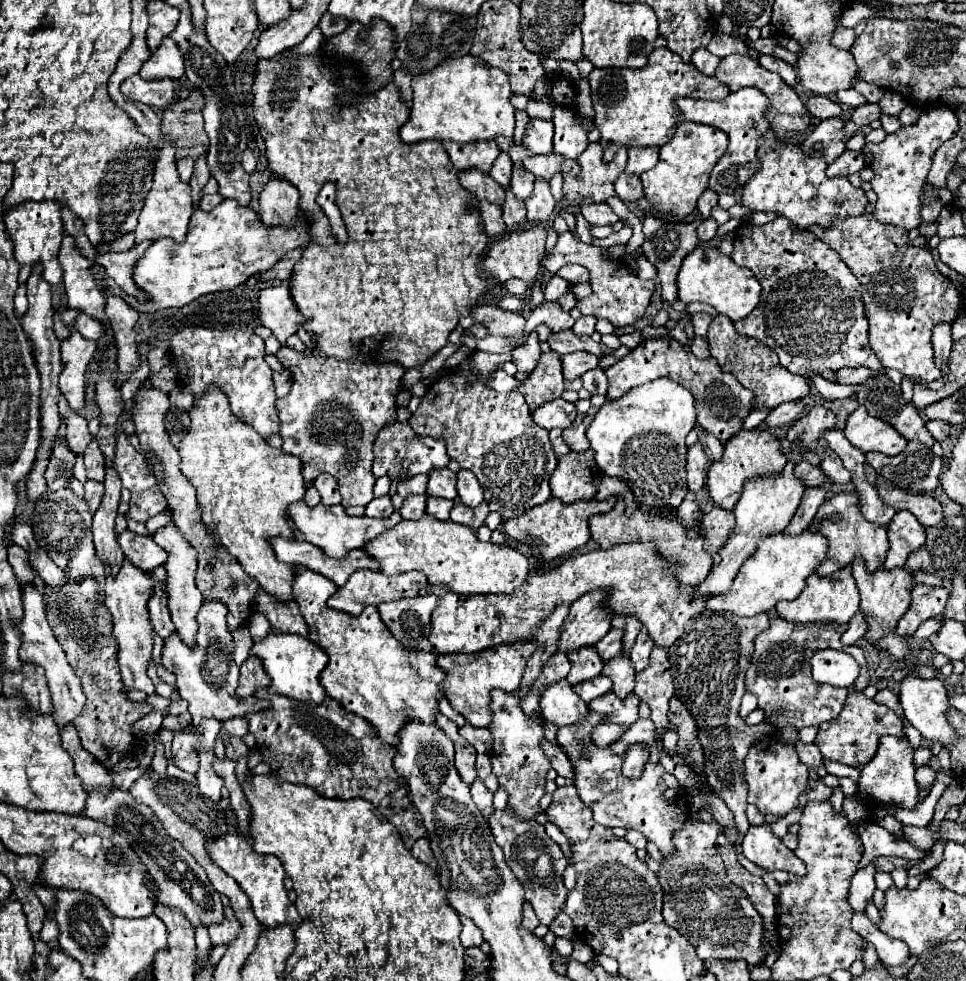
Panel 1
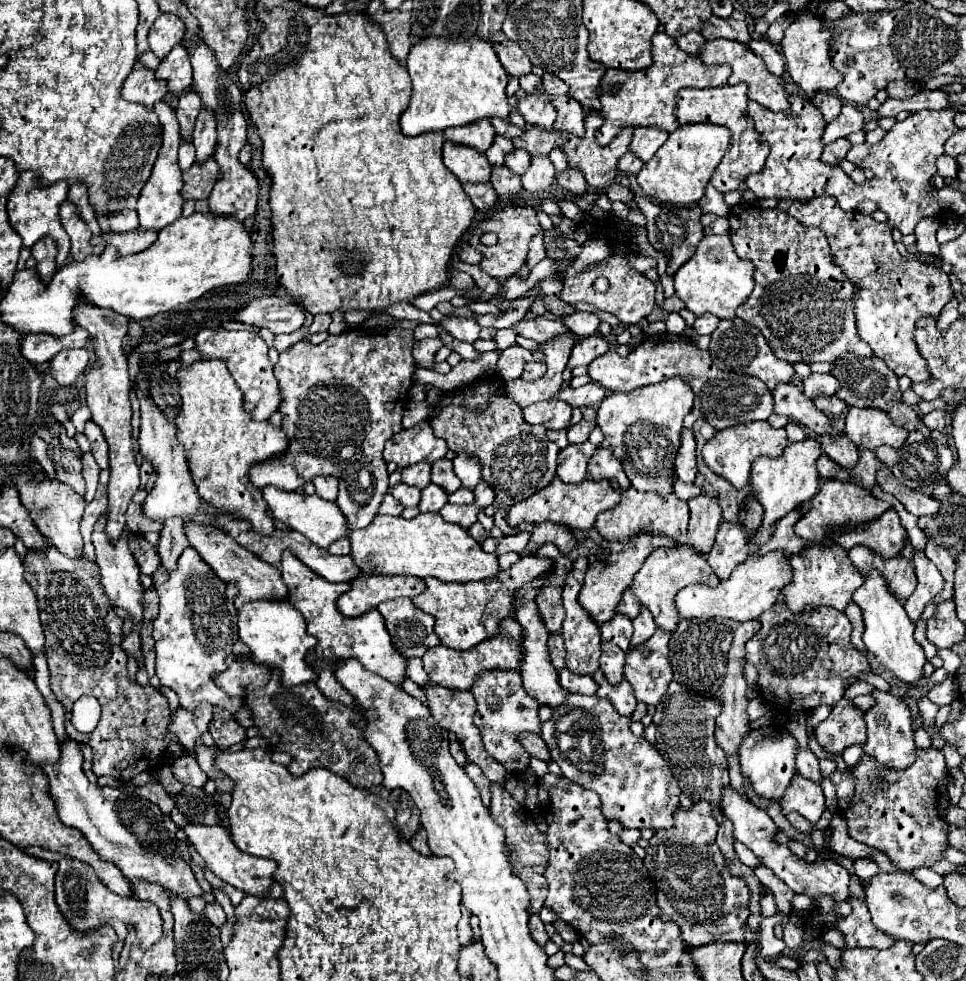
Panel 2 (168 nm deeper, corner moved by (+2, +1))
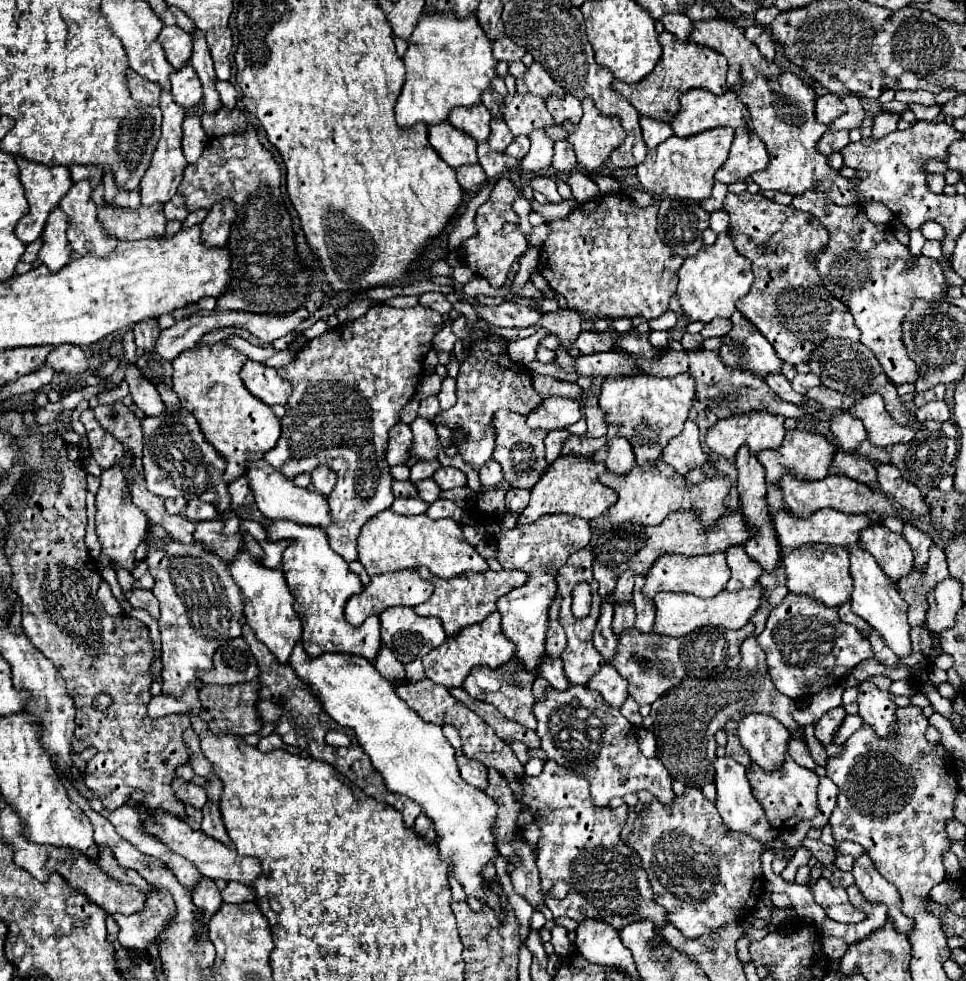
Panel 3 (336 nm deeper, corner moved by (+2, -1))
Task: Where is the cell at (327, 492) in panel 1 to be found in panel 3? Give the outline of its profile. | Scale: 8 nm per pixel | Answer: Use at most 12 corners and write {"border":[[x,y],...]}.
{"border":[[328,467],[312,471],[312,483],[328,497],[336,485],[336,475]]}

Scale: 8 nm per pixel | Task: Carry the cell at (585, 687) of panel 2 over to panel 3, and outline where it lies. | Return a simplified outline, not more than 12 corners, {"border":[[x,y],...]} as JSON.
{"border":[[546,657],[540,677],[558,691],[566,691],[570,681],[564,677],[562,659]]}

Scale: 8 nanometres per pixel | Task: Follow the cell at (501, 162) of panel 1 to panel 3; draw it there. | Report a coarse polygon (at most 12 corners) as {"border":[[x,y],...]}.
{"border":[[500,119],[492,121],[490,149],[502,153],[514,135]]}

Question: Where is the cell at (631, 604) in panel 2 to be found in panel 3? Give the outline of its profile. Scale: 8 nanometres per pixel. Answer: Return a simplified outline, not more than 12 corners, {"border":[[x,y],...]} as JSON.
{"border":[[632,571],[620,575],[616,603],[632,603]]}

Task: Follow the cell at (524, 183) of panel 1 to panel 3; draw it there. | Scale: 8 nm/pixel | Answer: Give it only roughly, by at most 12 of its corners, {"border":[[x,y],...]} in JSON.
{"border":[[514,139],[506,147],[512,159],[524,159],[530,149],[530,139]]}

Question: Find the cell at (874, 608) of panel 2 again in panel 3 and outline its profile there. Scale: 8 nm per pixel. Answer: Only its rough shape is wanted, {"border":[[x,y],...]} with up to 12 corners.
{"border":[[848,547],[852,611],[898,659],[912,653],[908,603],[868,551]]}

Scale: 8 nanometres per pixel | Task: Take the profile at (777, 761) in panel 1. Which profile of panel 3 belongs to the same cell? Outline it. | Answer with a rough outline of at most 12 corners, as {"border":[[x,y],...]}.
{"border":[[746,715],[738,737],[752,763],[772,773],[790,731],[768,715]]}

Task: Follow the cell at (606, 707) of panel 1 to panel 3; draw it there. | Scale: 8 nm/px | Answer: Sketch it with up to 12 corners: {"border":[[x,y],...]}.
{"border":[[604,665],[588,683],[608,705],[620,709],[628,681]]}

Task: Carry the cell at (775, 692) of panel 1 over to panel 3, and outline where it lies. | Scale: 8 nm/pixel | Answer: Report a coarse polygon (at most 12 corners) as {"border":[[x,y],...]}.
{"border":[[786,595],[756,641],[790,699],[874,655],[836,607]]}

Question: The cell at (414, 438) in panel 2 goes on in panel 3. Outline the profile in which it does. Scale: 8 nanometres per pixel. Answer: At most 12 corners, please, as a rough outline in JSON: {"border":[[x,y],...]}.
{"border":[[416,417],[410,455],[418,461],[438,459],[442,443],[430,421]]}

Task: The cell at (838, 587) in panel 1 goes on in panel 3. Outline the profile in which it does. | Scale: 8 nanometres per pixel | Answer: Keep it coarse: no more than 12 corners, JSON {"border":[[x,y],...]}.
{"border":[[846,547],[788,551],[786,587],[826,607],[854,591]]}

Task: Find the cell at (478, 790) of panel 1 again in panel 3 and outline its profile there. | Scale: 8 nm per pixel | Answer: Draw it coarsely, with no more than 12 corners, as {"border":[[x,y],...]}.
{"border":[[464,755],[458,757],[466,783],[486,791],[488,769]]}

